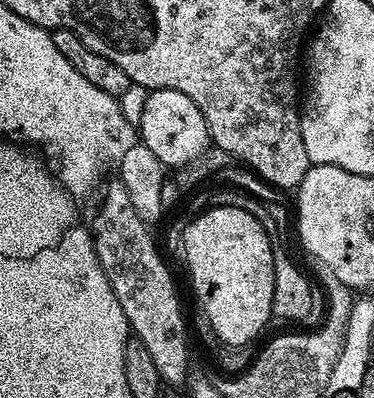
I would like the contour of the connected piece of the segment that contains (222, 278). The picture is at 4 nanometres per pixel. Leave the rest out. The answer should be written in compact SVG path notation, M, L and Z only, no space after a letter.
M215 206L212 210L206 210L203 214L194 215L190 220L192 222L183 230L183 250L187 253L187 274L191 277L191 286L195 289L196 296L199 297L199 306L203 309L203 314L207 317L212 332L220 338L220 343L223 346L232 346L233 344L246 346L254 343L254 338L266 328L267 321L272 321L273 318L271 305L273 304L273 272L275 271L275 265L273 264L272 235L254 216L236 206Z

